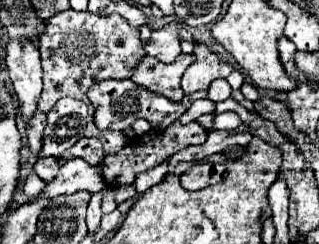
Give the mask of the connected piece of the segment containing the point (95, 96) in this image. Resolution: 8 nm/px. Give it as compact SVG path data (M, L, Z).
M104 80L96 82L92 90L88 90L88 100L94 106L94 124L100 130L126 130L130 128L138 118L144 118L152 124L152 128L164 130L172 122L176 122L196 98L206 98L206 92L196 92L192 96L184 96L182 102L170 102L168 98L160 94L152 94L144 90L142 86L136 86L132 80Z

